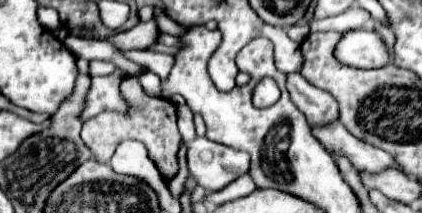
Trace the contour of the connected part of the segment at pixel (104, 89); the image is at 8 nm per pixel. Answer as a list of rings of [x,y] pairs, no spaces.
[[[121,70],[113,72],[111,76],[99,76],[93,78],[91,88],[85,96],[85,106],[81,112],[81,120],[89,120],[91,116],[97,116],[99,112],[105,110],[117,110],[117,112],[127,112],[127,104],[119,92],[119,84],[127,74]]]

